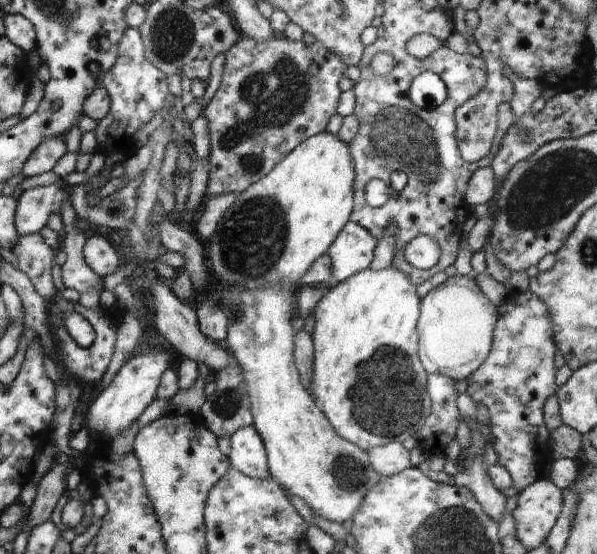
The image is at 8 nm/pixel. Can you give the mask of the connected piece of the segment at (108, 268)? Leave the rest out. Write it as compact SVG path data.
M94 235L87 239L83 247L87 266L100 277L113 274L119 268L119 256L115 248L102 236Z

